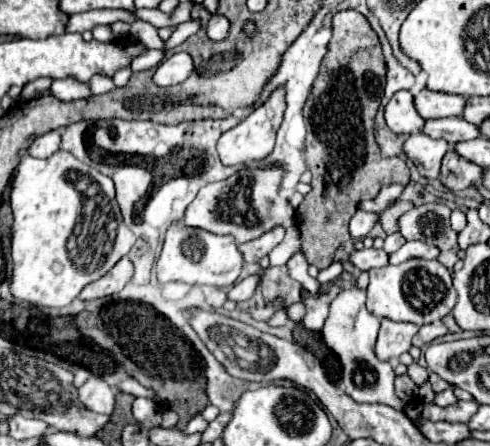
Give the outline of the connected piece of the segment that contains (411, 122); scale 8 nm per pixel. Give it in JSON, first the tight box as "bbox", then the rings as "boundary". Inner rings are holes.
{"bbox":[385,90,425,134],"boundary":[[[407,90],[397,92],[389,104],[385,106],[385,120],[387,126],[395,132],[395,134],[413,134],[413,132],[421,132],[425,126],[425,120],[419,116],[415,102],[413,102],[413,94]]]}

